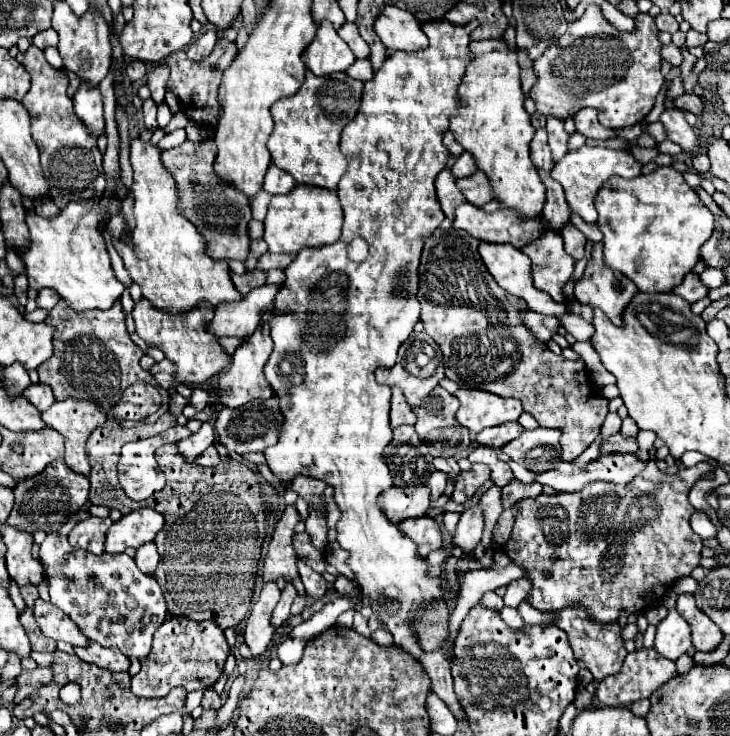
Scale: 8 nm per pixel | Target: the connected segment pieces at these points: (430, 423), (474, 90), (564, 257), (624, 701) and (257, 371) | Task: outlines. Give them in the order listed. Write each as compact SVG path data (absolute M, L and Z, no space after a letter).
M436 386L424 398L422 406L414 410L418 418L414 426L418 438L422 438L424 444L432 444L436 448L448 448L448 446L466 448L470 444L470 438L466 430L456 422L454 416L456 410L458 400L444 388Z
M480 40L470 44L470 66L462 78L458 88L460 96L460 112L450 116L450 132L456 142L470 152L476 162L476 168L484 172L494 190L494 198L502 204L502 208L516 210L520 218L540 218L542 206L546 204L546 186L542 184L538 170L530 160L530 142L534 138L534 126L530 124L530 116L524 110L524 92L520 88L520 66L516 50L510 50L504 40Z
M548 232L544 238L528 244L522 252L532 260L534 286L548 292L554 302L564 302L564 284L574 272L574 258L564 250L562 238Z
M642 648L640 652L630 652L624 660L624 666L618 674L602 680L598 684L598 700L606 706L628 706L636 700L642 700L642 698L648 698L654 690L658 690L658 686L666 684L670 678L674 678L676 674L676 664L668 658L662 658L660 654L656 654L652 648L646 650Z
M264 318L262 326L246 338L246 342L234 352L232 356L232 364L228 372L220 374L220 382L218 382L218 390L220 390L220 398L218 404L226 406L226 408L242 408L246 404L252 402L262 402L272 398L272 388L264 378L264 366L268 362L268 356L272 352L272 338L270 338L270 324L268 318Z

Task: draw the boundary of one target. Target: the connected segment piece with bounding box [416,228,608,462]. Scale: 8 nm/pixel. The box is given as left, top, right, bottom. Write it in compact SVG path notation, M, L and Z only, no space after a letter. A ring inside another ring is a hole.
M438 228L424 242L418 276L420 288L416 298L432 300L422 300L420 322L446 358L446 378L454 380L460 388L518 398L524 412L532 414L540 426L562 430L560 460L572 462L580 456L596 440L608 414L608 400L594 394L582 360L570 362L564 356L556 356L526 330L518 318L526 302L506 292L498 294L498 284L478 254L478 242L462 230ZM450 286L454 286L452 292ZM436 302L446 302L446 306Z

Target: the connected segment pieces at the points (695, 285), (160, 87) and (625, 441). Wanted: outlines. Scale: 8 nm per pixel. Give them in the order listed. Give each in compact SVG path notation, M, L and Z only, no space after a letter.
M692 272L686 274L686 278L682 280L682 286L676 286L672 292L678 294L680 298L684 298L688 304L692 304L692 302L696 302L696 300L700 300L700 298L704 298L708 294L706 286Z
M156 66L150 70L148 74L148 80L146 80L146 86L150 88L150 98L156 102L156 104L162 104L164 102L164 94L166 94L166 80L170 76L170 70L168 66Z
M622 434L604 438L600 444L600 456L602 454L626 454L626 452L636 452L636 450L638 450L638 444L632 438L622 438Z

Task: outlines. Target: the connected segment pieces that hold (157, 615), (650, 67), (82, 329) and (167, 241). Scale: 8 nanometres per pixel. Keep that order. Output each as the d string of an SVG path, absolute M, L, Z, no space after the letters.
M46 534L38 554L50 588L50 602L58 606L72 622L96 644L116 646L128 658L146 658L152 648L154 630L168 618L166 602L158 582L142 574L128 554L94 556L86 550L72 548L66 536Z
M590 4L584 12L584 16L576 22L568 24L566 34L558 38L554 46L548 46L542 54L542 58L534 60L534 74L536 84L530 90L530 98L536 102L536 112L542 116L552 116L558 120L574 118L576 112L582 108L598 108L600 110L600 124L606 128L626 128L634 126L640 120L644 120L650 110L654 108L654 100L664 84L664 76L658 70L660 68L660 40L658 40L658 28L654 24L654 18L650 14L638 14L636 16L636 32L620 32L616 30L600 12L598 6Z
M60 300L58 306L48 312L46 324L54 326L54 354L38 368L38 376L42 384L48 384L54 390L56 400L104 398L110 394L120 394L120 390L126 390L126 386L134 382L150 382L158 389L163 402L148 421L158 420L169 410L169 393L158 386L148 370L140 368L140 358L144 352L128 336L120 302L106 312L74 312L64 300Z
M136 138L130 142L130 162L134 168L134 184L130 190L134 192L136 228L132 230L132 238L136 250L128 248L122 240L116 240L114 246L130 278L142 288L142 296L158 310L172 314L186 314L202 302L216 308L222 302L242 300L242 294L230 282L228 264L216 262L206 254L206 240L180 214L174 180L162 166L158 148Z

